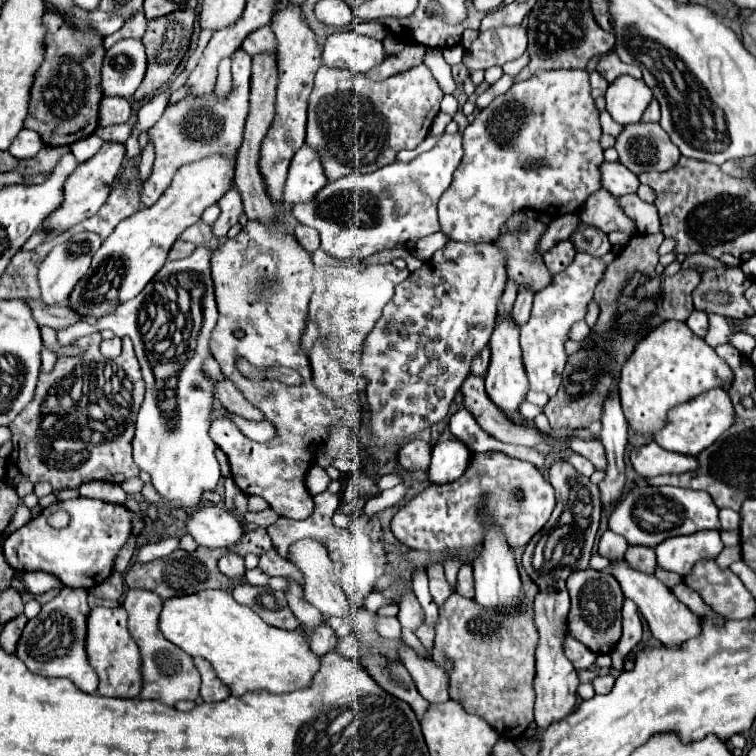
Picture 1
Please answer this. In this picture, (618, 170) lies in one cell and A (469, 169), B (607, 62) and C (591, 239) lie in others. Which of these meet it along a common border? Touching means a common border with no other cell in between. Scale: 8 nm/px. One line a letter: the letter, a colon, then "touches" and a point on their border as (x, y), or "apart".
A: touches (600, 174)
B: apart
C: apart

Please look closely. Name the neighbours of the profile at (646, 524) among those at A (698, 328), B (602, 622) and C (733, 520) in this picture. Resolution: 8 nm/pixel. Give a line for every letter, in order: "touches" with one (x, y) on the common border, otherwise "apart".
A: apart
B: apart
C: touches (719, 520)

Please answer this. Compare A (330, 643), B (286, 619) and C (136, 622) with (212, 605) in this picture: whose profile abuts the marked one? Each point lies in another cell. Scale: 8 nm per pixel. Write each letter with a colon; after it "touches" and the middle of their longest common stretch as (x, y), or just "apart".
A: touches (311, 648)
B: touches (259, 615)
C: touches (165, 636)

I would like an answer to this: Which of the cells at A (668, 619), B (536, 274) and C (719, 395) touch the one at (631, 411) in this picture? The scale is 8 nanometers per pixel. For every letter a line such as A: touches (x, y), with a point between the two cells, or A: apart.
A: apart
B: apart
C: touches (683, 403)

